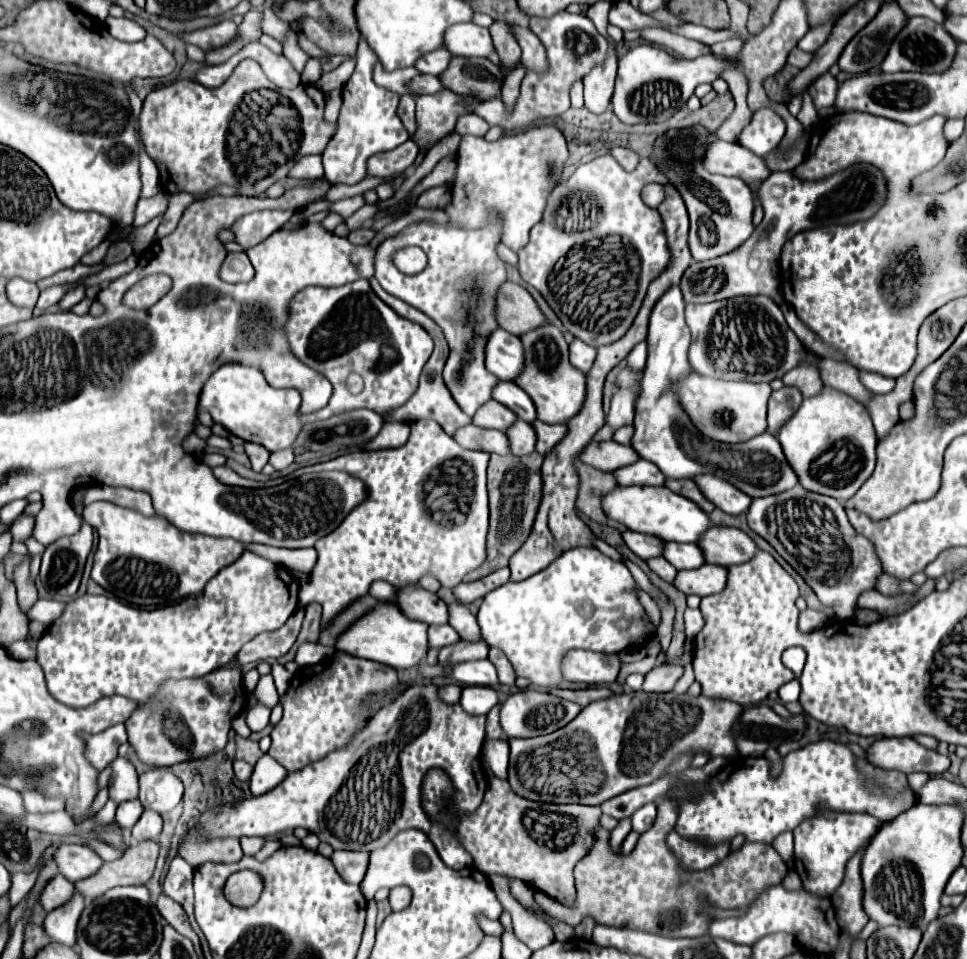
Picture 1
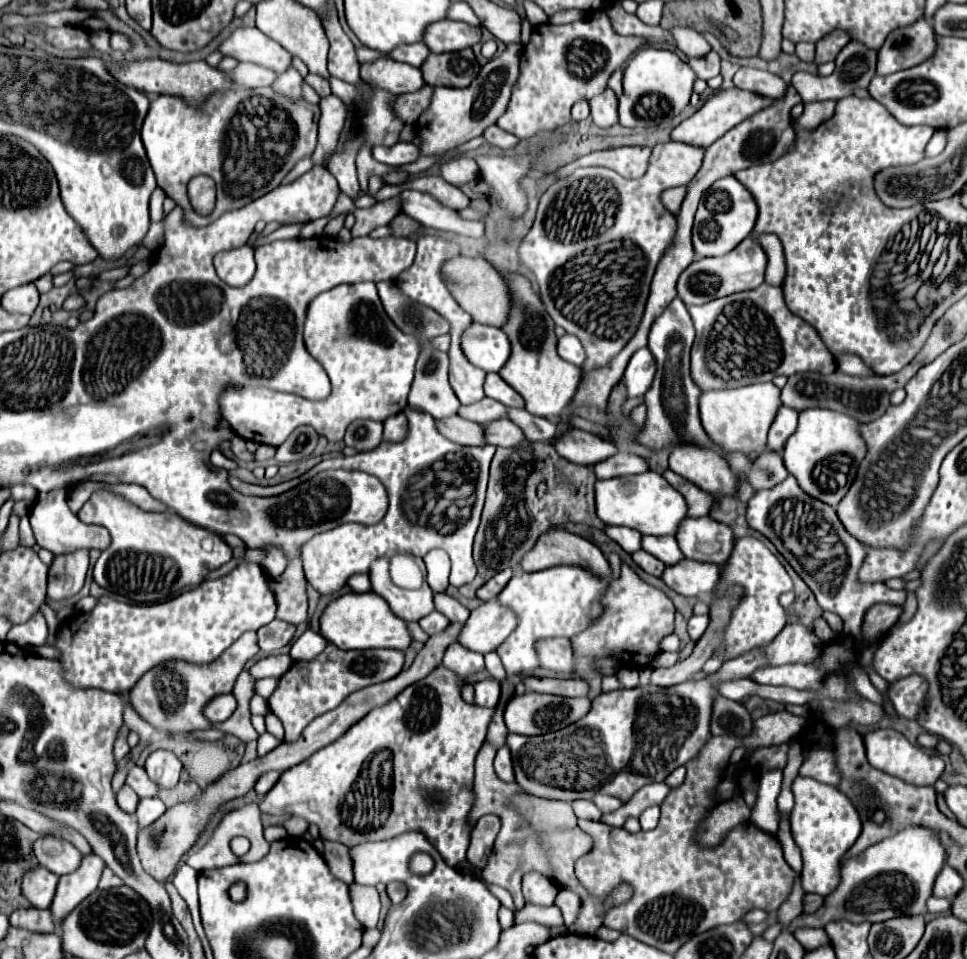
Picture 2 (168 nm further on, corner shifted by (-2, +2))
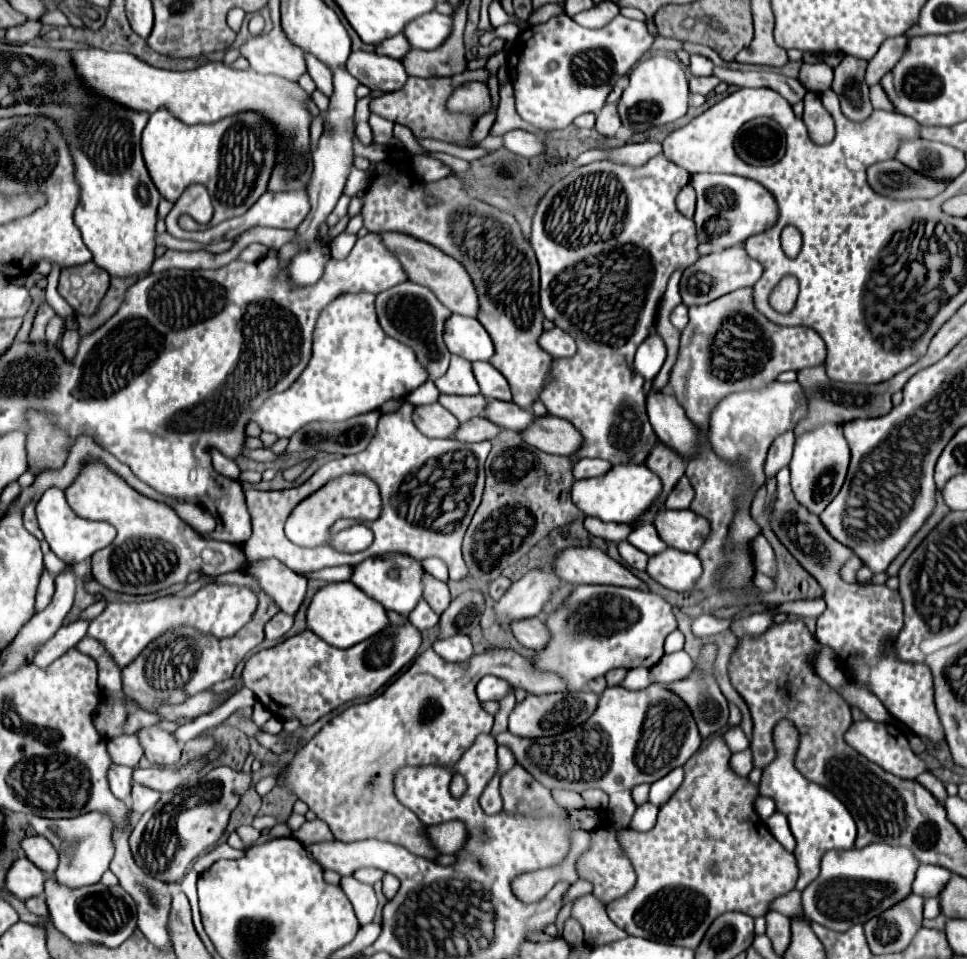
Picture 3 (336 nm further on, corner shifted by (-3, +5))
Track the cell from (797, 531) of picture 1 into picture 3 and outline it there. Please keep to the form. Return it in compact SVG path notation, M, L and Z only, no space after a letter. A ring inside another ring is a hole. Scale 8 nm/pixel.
M781 468L777 472L777 498L773 502L773 508L769 512L769 524L771 530L775 532L775 536L781 540L781 544L791 552L791 556L821 584L823 588L823 600L827 602L827 610L817 618L817 634L815 638L821 644L827 644L829 648L833 648L839 654L839 664L845 670L853 670L855 672L855 682L865 682L875 696L879 696L879 700L883 700L885 708L889 710L889 714L895 720L901 720L903 724L907 724L917 736L921 738L929 738L931 742L941 740L943 738L943 728L941 722L937 718L935 712L935 702L933 702L933 676L931 670L923 664L913 664L913 662L899 662L893 658L893 648L889 646L887 652L883 654L883 640L885 638L895 638L899 634L899 630L903 628L903 600L899 590L891 590L887 586L879 586L879 584L849 584L841 578L841 566L853 556L853 550L845 544L841 544L839 540L835 540L827 528L823 526L823 522L819 520L817 514L811 514L801 502L797 502L791 484L789 484L789 468Z

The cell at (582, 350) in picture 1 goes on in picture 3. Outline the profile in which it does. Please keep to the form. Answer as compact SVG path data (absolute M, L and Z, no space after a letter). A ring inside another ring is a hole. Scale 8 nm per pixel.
M561 328L543 332L543 336L539 338L539 344L543 344L543 348L547 348L547 352L551 352L551 356L555 356L555 358L575 356L575 352L577 352L575 340Z

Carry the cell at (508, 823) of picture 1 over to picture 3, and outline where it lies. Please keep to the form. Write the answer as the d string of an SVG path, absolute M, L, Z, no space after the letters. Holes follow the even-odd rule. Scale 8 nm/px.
M601 826L589 832L591 844L589 850L583 852L577 860L577 874L581 880L589 880L593 884L593 896L607 906L609 902L625 896L637 882L631 862L623 856L623 850L619 848L619 842L615 840L615 828L613 826Z

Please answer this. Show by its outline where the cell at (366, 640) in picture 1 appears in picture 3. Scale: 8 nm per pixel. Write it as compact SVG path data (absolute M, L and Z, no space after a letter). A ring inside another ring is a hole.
M335 582L321 588L309 608L307 608L307 626L313 630L319 638L323 638L327 644L335 648L351 648L379 632L383 632L389 626L387 610L377 604L371 596L363 594L355 584L351 582Z

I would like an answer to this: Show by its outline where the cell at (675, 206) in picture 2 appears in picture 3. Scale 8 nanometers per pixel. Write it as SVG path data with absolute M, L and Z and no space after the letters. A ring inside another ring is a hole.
M687 184L679 196L677 196L677 208L687 216L687 218L693 218L693 212L695 212L695 190L691 184Z

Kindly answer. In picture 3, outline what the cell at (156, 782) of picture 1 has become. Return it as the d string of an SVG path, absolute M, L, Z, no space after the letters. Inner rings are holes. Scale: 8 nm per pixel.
M151 726L151 728L141 728L137 732L141 746L145 750L145 758L153 764L153 766L165 766L171 768L179 762L181 758L181 748L177 744L177 740L173 738L173 734Z

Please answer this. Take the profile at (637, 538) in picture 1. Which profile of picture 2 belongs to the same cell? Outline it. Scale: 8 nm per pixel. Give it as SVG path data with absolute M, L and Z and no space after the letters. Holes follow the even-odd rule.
M606 527L604 533L612 541L616 541L626 553L634 553L634 551L640 549L642 535L638 531L634 531L634 529L630 529L630 527Z

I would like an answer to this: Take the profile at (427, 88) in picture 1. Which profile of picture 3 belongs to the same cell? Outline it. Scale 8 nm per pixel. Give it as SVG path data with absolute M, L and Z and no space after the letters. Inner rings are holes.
M363 50L351 52L347 60L347 70L373 92L401 90L409 78L401 60Z

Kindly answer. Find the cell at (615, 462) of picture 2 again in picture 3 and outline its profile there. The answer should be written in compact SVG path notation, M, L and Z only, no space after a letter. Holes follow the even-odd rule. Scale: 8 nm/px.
M581 458L575 462L575 478L595 478L595 476L603 476L613 468L611 462L601 460L601 458Z

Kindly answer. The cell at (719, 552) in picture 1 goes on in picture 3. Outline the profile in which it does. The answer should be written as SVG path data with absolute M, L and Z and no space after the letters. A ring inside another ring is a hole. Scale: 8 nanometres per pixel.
M663 510L655 516L653 526L667 546L691 554L697 554L711 534L709 520L691 510Z

